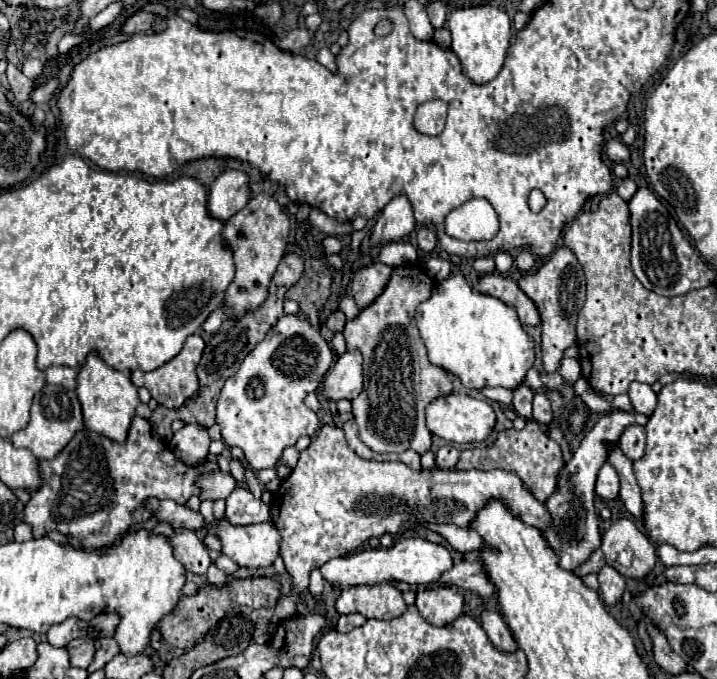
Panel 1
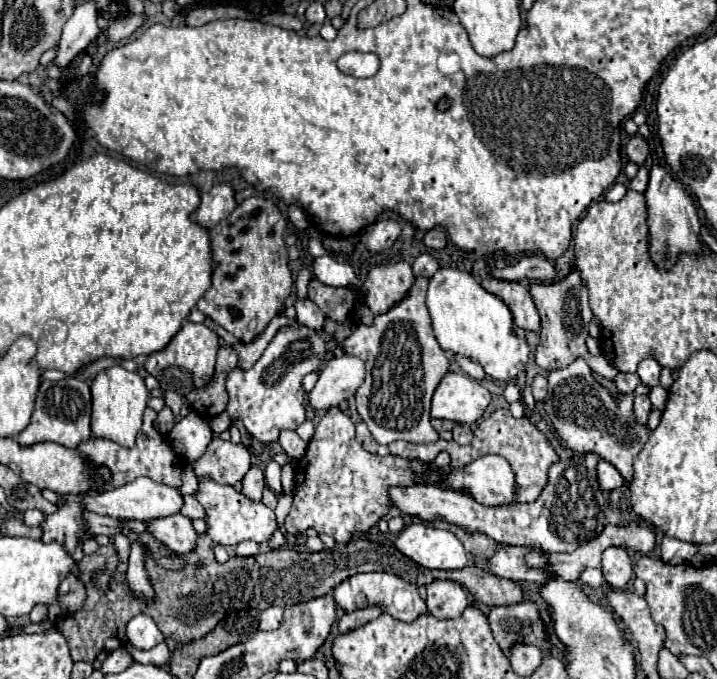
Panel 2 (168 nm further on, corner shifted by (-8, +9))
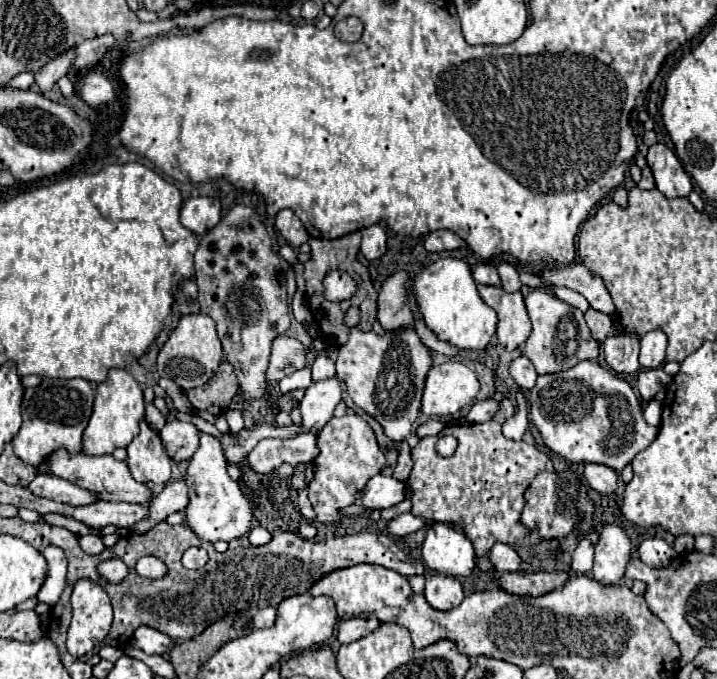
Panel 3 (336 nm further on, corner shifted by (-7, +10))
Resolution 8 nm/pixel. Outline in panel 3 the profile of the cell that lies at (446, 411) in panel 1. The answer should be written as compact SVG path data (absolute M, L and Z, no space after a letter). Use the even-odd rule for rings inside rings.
M449 360L439 366L431 366L425 378L421 412L427 416L449 416L471 404L479 392L479 380L475 372L459 362Z

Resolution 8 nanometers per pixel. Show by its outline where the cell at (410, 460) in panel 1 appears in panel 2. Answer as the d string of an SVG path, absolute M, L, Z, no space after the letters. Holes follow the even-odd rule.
M500 409L496 413L492 413L486 421L482 421L478 427L476 427L476 435L474 439L460 447L456 441L444 441L444 439L438 439L436 443L428 443L428 445L414 445L414 443L402 443L398 441L396 447L388 447L386 449L388 453L396 453L396 451L402 451L402 455L414 455L422 461L432 461L436 459L436 455L440 451L448 451L451 456L451 469L461 469L464 465L472 463L474 459L482 457L482 455L488 455L488 453L496 453L500 457L504 457L510 465L512 465L512 471L516 475L516 499L520 503L526 503L526 501L536 501L536 497L540 497L544 485L548 483L548 469L552 463L558 461L558 455L550 443L550 439L528 419L528 417L522 417L522 419L514 419L512 413L508 409Z

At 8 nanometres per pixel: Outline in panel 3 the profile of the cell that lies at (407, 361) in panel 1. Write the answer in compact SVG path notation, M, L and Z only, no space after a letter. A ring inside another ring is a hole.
M347 310L345 326L349 328L349 340L339 348L337 376L343 380L351 400L369 416L377 418L391 440L413 444L417 436L411 432L411 426L421 410L421 394L425 376L431 368L431 354L411 328L379 336L375 332L361 332L357 324L359 312Z

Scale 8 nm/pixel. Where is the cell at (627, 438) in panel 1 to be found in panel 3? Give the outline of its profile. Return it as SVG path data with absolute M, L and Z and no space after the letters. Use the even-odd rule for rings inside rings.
M659 366L659 368L651 368L651 370L641 370L639 376L637 376L637 388L643 396L643 400L651 400L659 390L667 388L667 384L671 382L673 378L669 374L665 374L665 370Z

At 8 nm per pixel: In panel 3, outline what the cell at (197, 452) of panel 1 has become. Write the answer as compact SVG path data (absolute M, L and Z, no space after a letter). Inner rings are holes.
M167 420L159 436L161 436L163 448L175 462L189 460L199 448L199 430L189 422Z

